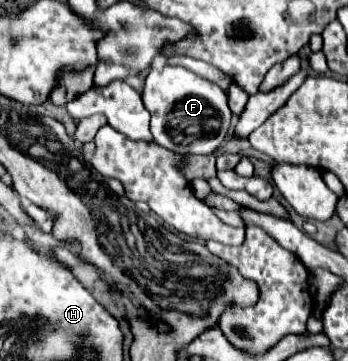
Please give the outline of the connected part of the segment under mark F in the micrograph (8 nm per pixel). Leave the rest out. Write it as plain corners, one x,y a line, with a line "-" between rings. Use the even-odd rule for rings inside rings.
157,56
145,80
143,104
151,112
153,142
183,154
213,154
225,140
231,124
231,110
227,94
213,82
185,70
183,66
169,66
165,58

